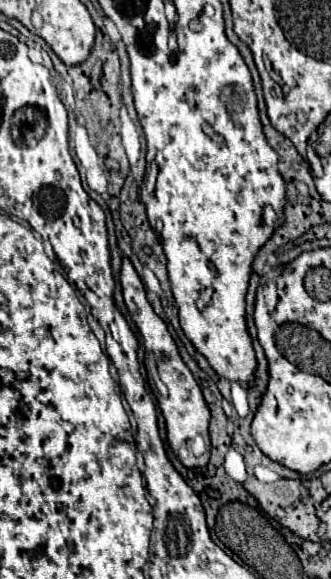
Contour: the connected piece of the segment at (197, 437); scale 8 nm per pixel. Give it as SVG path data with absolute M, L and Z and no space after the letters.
M123 258L123 270L121 270L121 286L123 286L123 298L125 298L125 306L131 314L131 320L135 322L137 330L143 336L143 345L146 353L153 353L156 360L156 368L159 378L165 387L167 387L168 395L161 396L157 389L156 402L165 418L167 424L167 440L171 450L177 454L177 458L181 460L181 464L185 468L197 468L197 466L205 466L210 459L210 435L209 422L210 412L204 400L202 390L191 370L185 366L185 362L179 356L179 350L171 338L171 334L167 332L165 322L153 312L151 304L145 298L145 286L139 278L139 274L135 272L133 264Z

